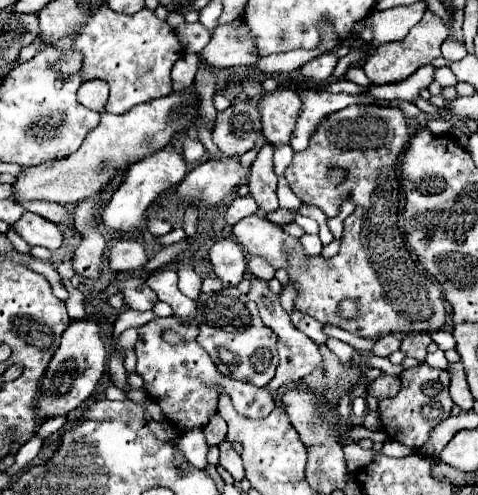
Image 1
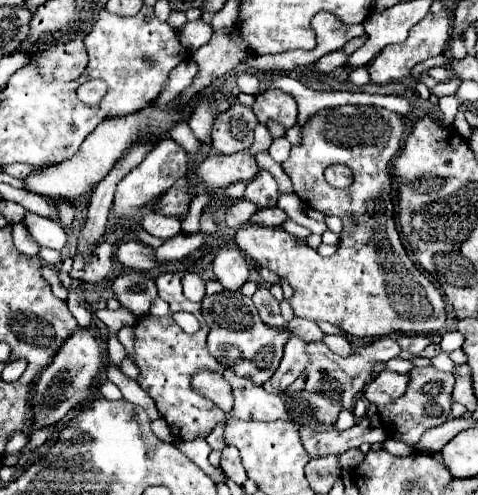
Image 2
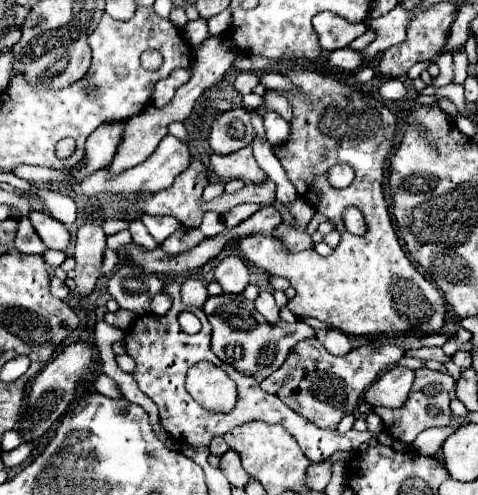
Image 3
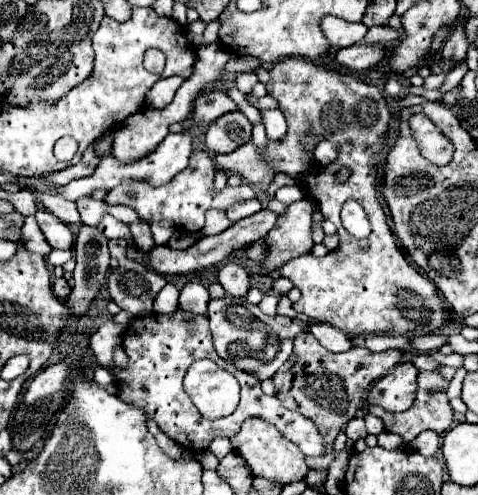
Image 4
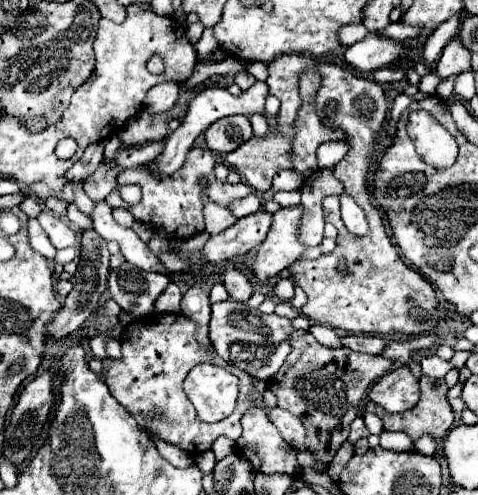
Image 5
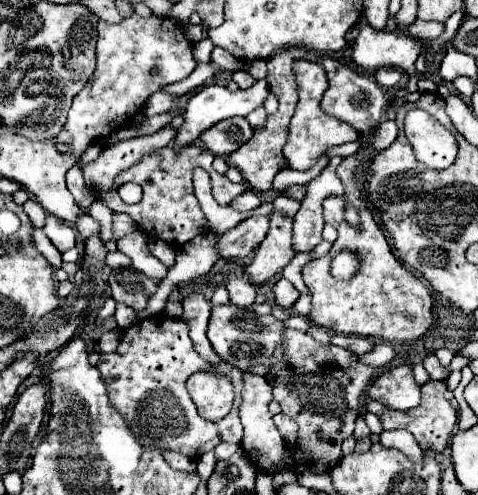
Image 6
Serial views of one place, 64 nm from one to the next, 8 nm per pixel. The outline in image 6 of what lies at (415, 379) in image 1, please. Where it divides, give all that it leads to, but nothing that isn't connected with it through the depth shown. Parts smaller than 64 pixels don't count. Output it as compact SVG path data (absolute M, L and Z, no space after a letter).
M428 380L428 382L422 386L422 402L420 402L416 408L412 408L412 410L396 412L396 410L384 408L384 404L374 402L374 400L368 400L366 410L372 412L372 414L376 414L376 416L382 420L384 430L398 430L398 428L408 430L422 448L432 448L434 452L442 452L444 446L448 444L452 432L454 432L454 426L456 426L456 410L454 410L454 408L450 406L450 402L444 398L444 392L446 392L446 382Z

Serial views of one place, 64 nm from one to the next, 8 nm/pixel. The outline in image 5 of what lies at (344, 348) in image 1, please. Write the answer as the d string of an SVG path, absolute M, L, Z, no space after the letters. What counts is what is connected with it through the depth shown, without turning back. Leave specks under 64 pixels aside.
M314 324L310 326L310 334L326 348L342 348L342 336L338 330L322 326L322 324Z

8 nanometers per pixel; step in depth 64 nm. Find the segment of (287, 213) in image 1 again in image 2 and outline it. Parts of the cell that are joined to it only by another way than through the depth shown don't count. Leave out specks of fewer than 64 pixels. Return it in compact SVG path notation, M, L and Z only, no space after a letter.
M268 208L268 210L258 210L256 216L252 216L250 222L264 224L264 226L282 226L288 220L286 212L280 208Z

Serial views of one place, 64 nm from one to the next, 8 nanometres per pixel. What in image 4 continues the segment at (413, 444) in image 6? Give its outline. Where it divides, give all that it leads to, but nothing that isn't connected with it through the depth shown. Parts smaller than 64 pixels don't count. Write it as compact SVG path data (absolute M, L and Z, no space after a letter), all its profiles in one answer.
M382 432L382 434L378 434L378 446L386 448L386 450L398 450L404 446L404 440L400 440L400 436L396 436L396 434Z

